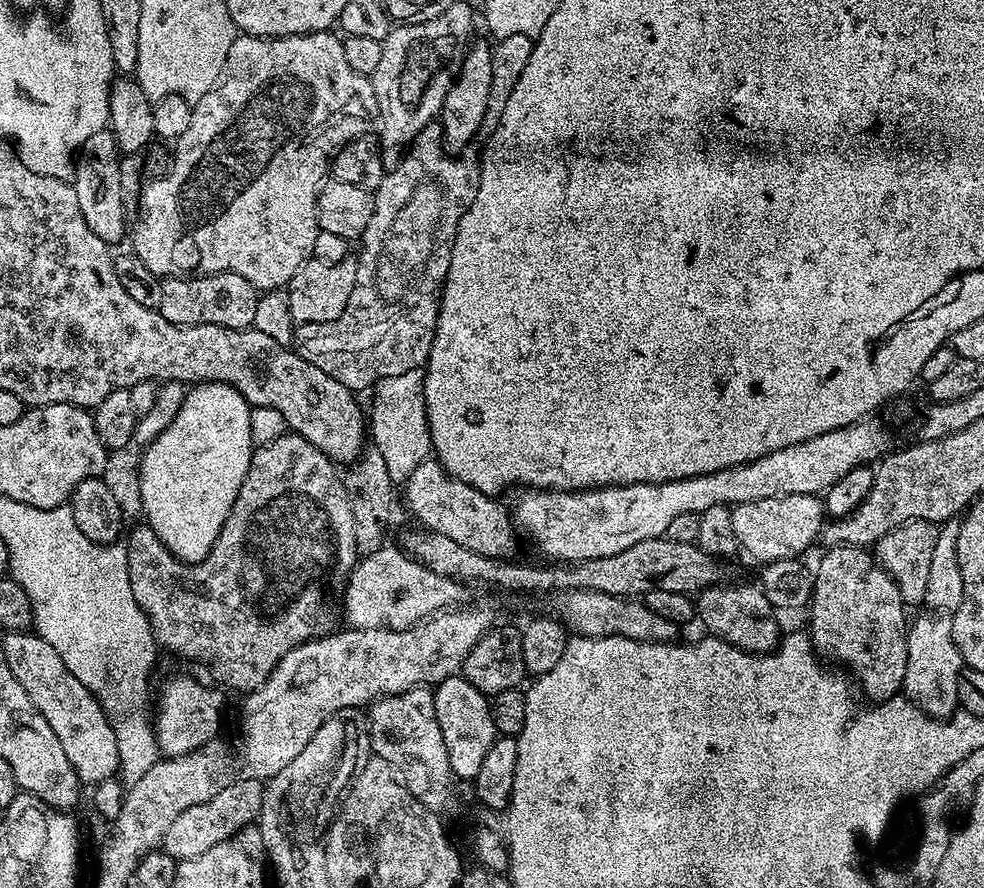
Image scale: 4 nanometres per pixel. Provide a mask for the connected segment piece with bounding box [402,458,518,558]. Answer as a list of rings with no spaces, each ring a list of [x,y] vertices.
[[[435,459],[422,461],[410,474],[402,488],[402,500],[406,508],[424,523],[421,525],[427,531],[446,534],[446,538],[454,538],[458,546],[474,550],[483,556],[508,558],[513,555],[518,528],[509,509],[507,512],[499,504],[501,502],[499,499],[474,490],[472,484],[457,480]]]

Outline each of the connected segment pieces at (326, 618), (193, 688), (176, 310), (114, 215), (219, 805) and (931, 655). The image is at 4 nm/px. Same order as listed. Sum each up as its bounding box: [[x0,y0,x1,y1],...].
[[126,434,358,686],[154,680,224,756],[159,272,259,328],[74,130,126,246],[163,781,263,860],[903,614,965,718]]

